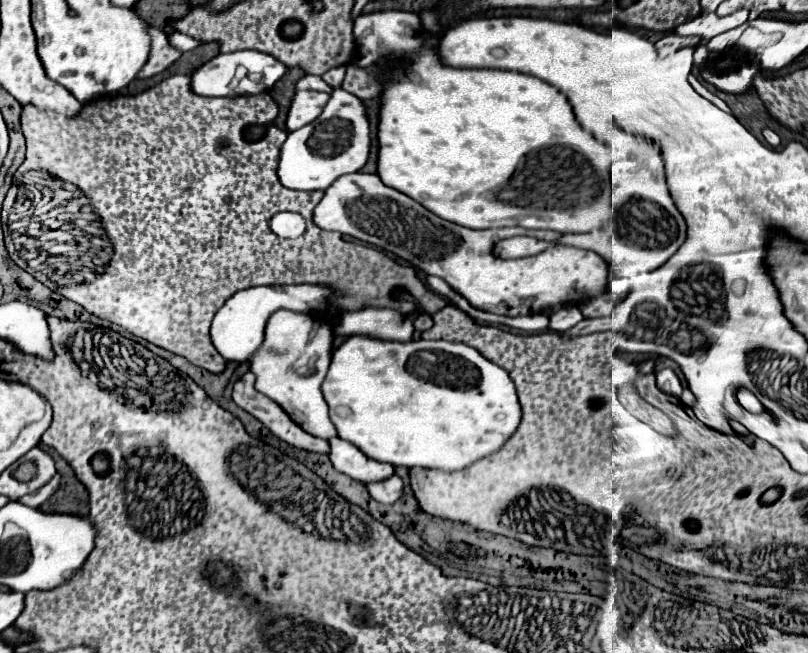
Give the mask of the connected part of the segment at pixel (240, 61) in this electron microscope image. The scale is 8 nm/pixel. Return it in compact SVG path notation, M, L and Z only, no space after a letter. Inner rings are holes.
M254 49L234 51L234 53L220 53L206 61L202 67L198 67L190 75L190 87L196 95L208 95L208 97L236 97L236 95L258 95L268 91L276 79L280 79L286 73L286 65L268 53L260 53Z

